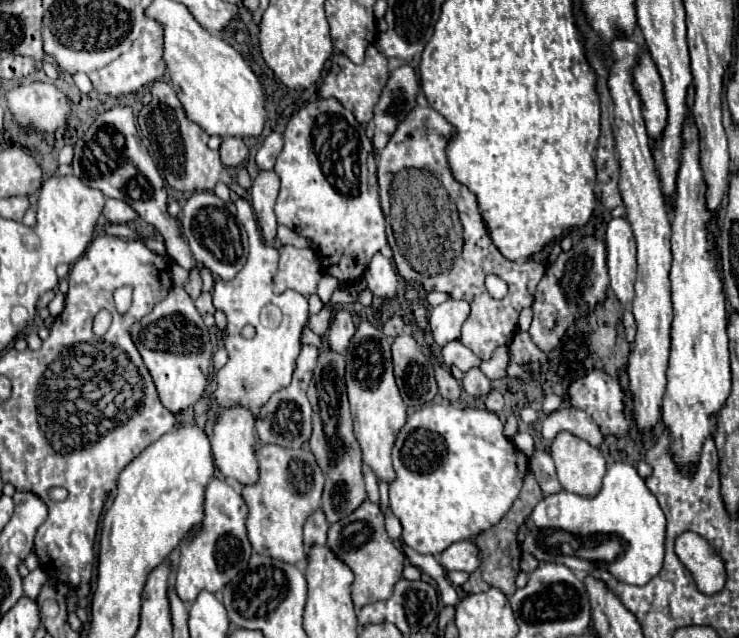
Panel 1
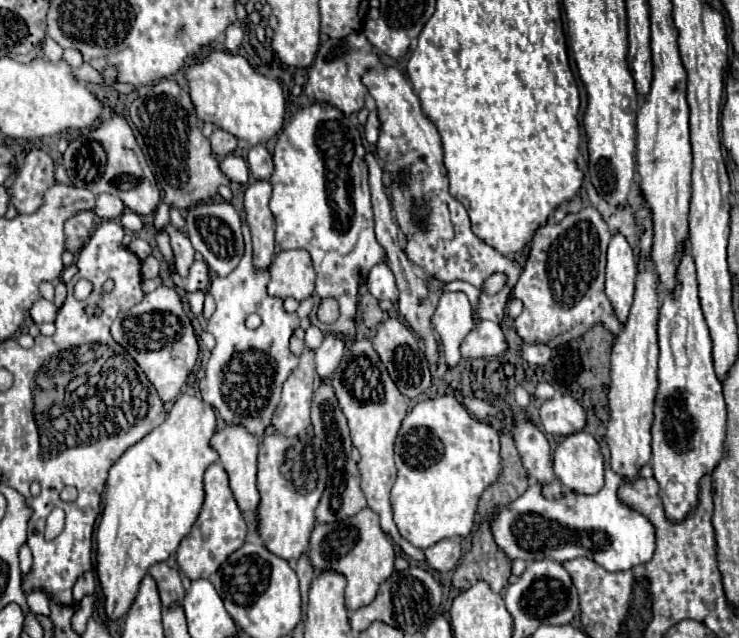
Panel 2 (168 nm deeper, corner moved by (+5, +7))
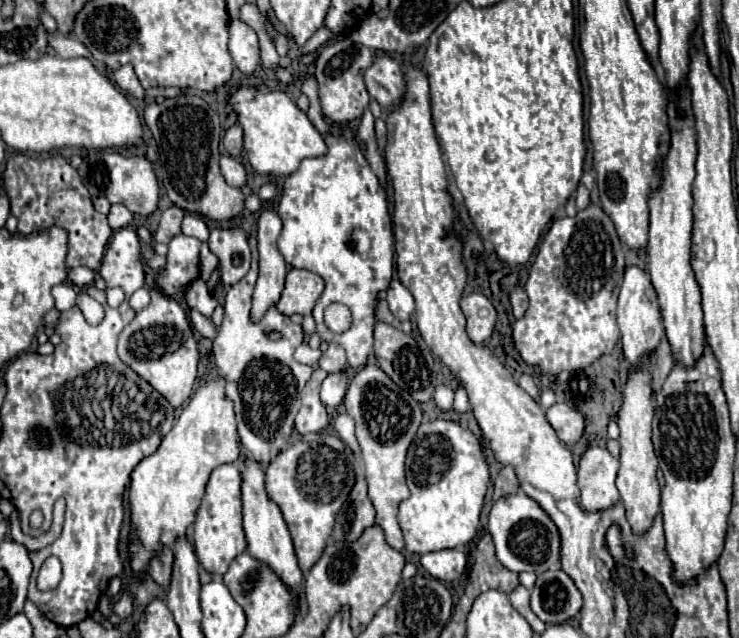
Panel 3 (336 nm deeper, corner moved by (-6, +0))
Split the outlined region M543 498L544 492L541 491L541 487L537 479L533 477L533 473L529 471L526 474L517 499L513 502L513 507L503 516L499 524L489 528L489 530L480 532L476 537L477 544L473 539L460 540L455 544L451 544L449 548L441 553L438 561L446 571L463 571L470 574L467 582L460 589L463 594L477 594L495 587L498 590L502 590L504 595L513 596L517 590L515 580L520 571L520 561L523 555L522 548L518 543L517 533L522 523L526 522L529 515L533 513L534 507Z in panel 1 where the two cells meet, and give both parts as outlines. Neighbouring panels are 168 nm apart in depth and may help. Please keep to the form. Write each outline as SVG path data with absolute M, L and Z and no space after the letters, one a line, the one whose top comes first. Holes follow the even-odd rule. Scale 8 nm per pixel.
M529 471L526 474L525 481L521 490L513 502L513 507L505 516L503 516L499 524L480 532L477 538L477 547L480 550L481 564L474 570L463 587L460 589L463 594L468 593L481 593L489 590L489 588L498 588L502 590L504 595L508 597L513 596L517 588L515 587L515 580L520 571L520 561L523 555L522 548L518 543L517 533L521 528L522 523L526 522L529 515L533 513L534 507L537 506L541 499L544 498L544 492L541 491L541 487L537 482L537 479L533 477L533 473Z
M473 539L451 544L438 558L446 571L463 571L472 574L481 564L480 550Z

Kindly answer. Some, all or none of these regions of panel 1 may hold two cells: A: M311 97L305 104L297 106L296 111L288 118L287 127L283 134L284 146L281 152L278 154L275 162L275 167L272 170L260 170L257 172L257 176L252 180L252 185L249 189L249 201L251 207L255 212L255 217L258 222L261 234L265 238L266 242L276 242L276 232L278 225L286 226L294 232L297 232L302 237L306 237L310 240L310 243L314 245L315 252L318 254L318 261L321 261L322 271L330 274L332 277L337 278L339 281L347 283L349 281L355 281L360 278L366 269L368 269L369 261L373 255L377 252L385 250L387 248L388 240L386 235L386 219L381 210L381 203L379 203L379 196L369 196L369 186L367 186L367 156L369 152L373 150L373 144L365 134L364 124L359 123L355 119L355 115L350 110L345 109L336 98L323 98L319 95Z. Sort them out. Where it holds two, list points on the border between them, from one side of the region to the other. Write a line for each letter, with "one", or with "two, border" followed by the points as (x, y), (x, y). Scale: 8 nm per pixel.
A: two, border (272, 170), (279, 179), (279, 189), (273, 208), (278, 224)

